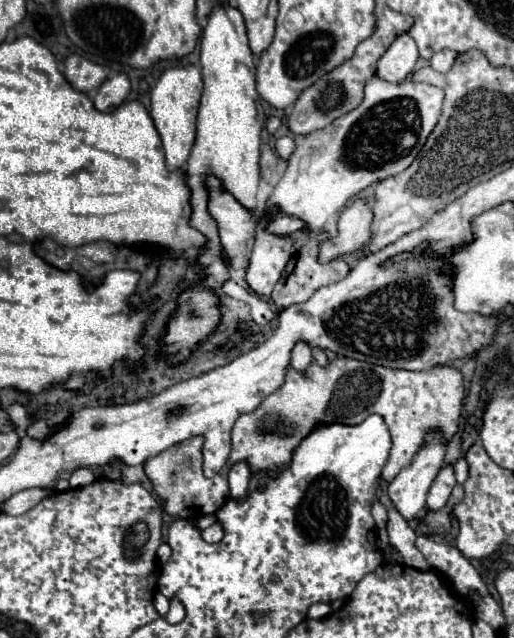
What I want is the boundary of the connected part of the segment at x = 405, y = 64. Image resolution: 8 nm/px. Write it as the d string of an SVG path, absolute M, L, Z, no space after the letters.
M401 34L379 58L377 76L387 82L403 82L415 68L419 58L417 44L409 34Z

